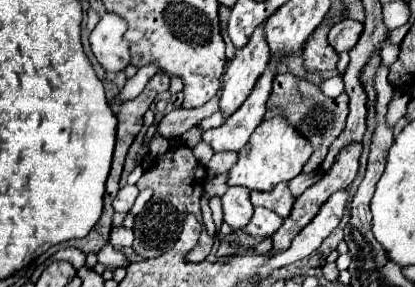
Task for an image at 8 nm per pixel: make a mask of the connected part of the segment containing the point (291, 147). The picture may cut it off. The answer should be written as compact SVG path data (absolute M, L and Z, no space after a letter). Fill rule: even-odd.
M285 116L263 120L241 150L237 164L229 170L229 186L239 184L251 190L271 190L275 184L287 182L297 176L311 154L313 146L309 138L305 138Z

